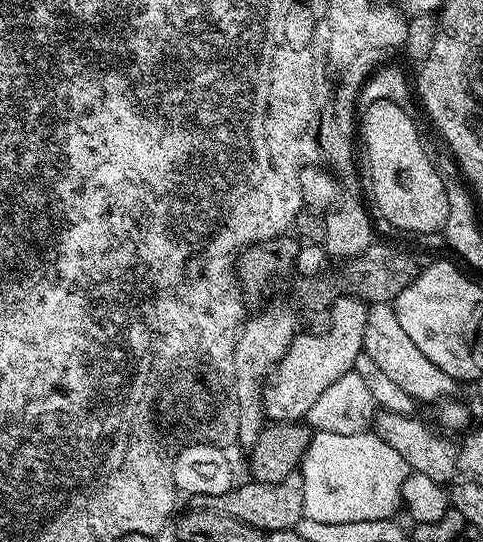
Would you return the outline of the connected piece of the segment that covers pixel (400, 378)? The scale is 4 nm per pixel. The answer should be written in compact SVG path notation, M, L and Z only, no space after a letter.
M392 303L370 304L368 310L367 330L363 330L363 342L365 343L363 351L374 360L379 370L383 370L391 378L391 382L395 382L395 386L401 387L406 394L411 394L415 402L421 402L421 400L440 402L452 397L455 381L447 374L443 374L443 370L439 370L439 366L429 361L421 353L419 346L411 342L403 326L399 326L399 318L395 314Z

